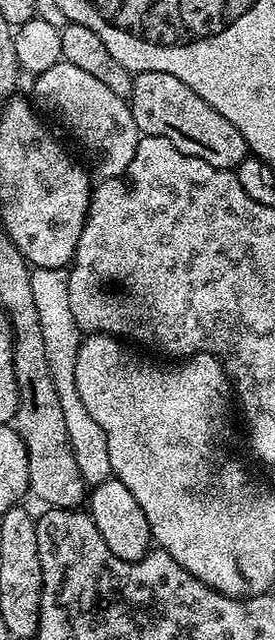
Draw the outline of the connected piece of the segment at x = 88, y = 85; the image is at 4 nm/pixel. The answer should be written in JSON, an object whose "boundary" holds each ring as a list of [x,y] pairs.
{"boundary":[[[60,60],[56,67],[48,67],[48,71],[35,76],[33,96],[50,101],[51,107],[58,109],[63,123],[74,132],[75,139],[98,156],[99,178],[118,177],[128,163],[132,163],[140,134],[132,119],[127,98],[104,87],[96,75],[80,71],[80,67],[72,67],[72,63]]]}

